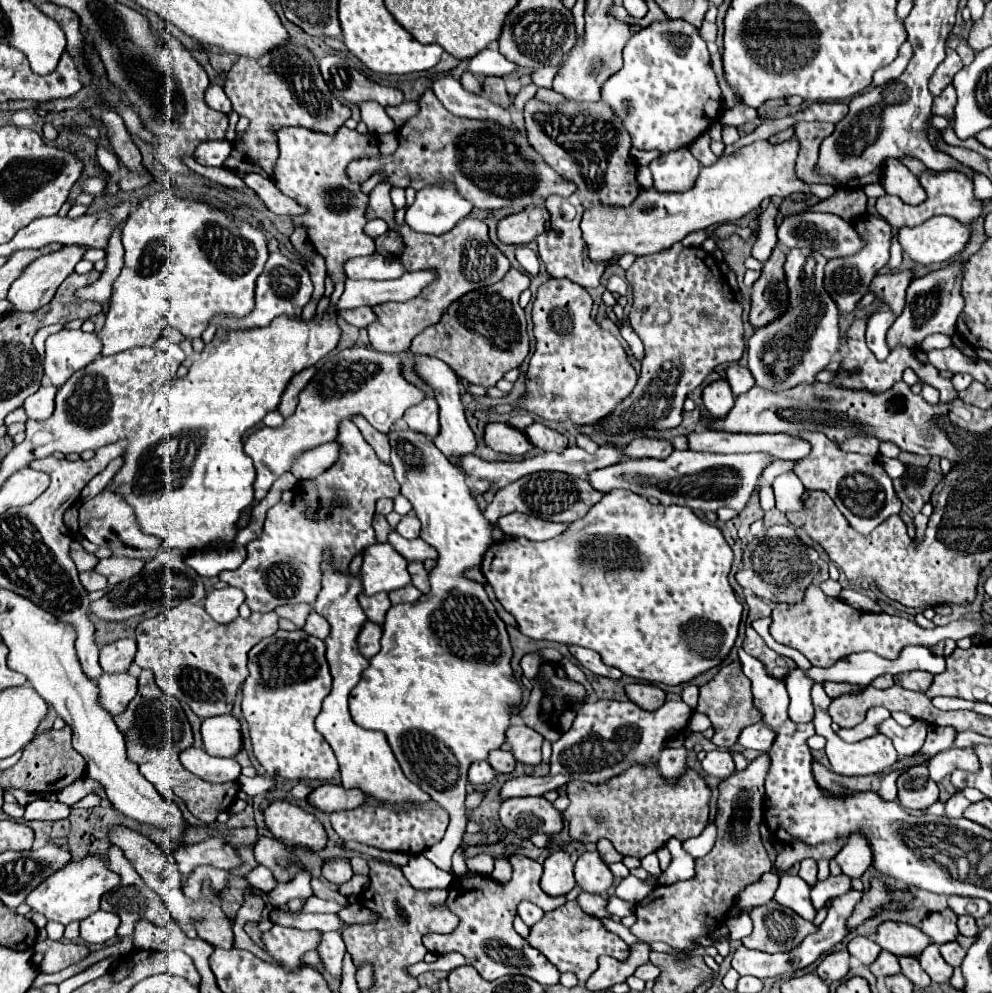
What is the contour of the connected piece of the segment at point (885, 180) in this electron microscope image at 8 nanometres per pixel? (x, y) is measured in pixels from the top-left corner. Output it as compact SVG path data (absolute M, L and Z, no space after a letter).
M887 158L881 168L881 186L887 194L899 196L907 204L921 204L925 200L925 190L921 188L915 174L895 158Z

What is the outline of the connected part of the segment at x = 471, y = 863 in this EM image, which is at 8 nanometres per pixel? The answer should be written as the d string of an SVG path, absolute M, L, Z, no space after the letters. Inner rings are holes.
M477 854L473 858L465 858L469 870L493 870L493 858L489 854Z

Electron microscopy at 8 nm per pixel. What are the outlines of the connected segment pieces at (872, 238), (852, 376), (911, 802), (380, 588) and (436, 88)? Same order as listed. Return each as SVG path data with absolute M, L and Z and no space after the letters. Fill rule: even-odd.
M861 216L855 222L857 230L865 236L867 244L865 248L855 254L855 256L847 256L847 258L835 258L829 260L825 266L825 288L827 292L833 296L833 300L839 306L839 312L851 312L855 308L855 304L861 300L861 296L865 296L869 292L869 282L873 280L873 276L889 264L889 248L891 248L891 240L893 240L893 228L889 226L889 222L885 222L879 216Z
M865 318L855 320L855 322L851 324L849 332L847 332L847 340L845 340L845 342L847 342L847 346L849 346L849 354L847 354L847 358L843 358L843 364L841 364L841 368L837 370L837 378L839 378L837 382L839 382L839 384L843 384L843 386L847 386L847 388L855 388L855 390L865 388L865 390L869 390L869 392L883 392L883 390L889 390L895 382L901 380L905 368L913 368L921 380L925 380L927 384L935 386L935 388L941 392L941 402L949 402L949 400L953 400L953 398L957 396L951 380L941 378L941 376L939 376L939 370L929 364L925 352L921 352L921 350L909 350L909 348L903 348L903 346L901 346L901 348L895 348L895 350L887 356L885 362L879 362L879 360L871 354L871 350L867 348L867 344L863 342L863 340L865 340L865 324L867 324Z
M913 766L897 778L899 802L909 810L929 808L939 800L939 788L929 778L927 766Z
M377 542L367 546L363 550L361 584L363 592L371 596L411 584L407 560L389 542Z
M437 78L431 88L451 114L457 114L463 118L475 118L475 120L489 120L489 122L497 122L499 126L515 128L515 124L511 122L509 110L489 102L483 96L475 96L463 90L461 82L455 78Z

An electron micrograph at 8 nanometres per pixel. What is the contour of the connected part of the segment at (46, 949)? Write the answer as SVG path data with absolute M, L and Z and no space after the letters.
M41 940L33 946L35 952L43 954L43 962L39 964L39 970L45 974L61 972L63 968L83 960L87 956L87 946L79 946L73 942L55 942L55 940Z

